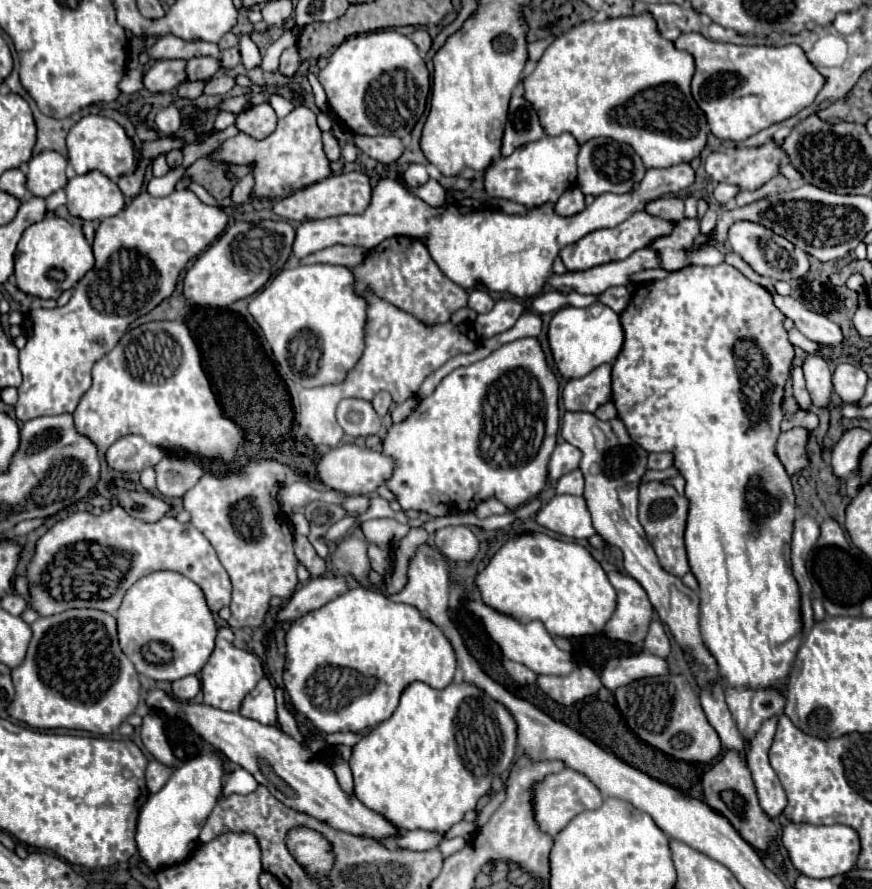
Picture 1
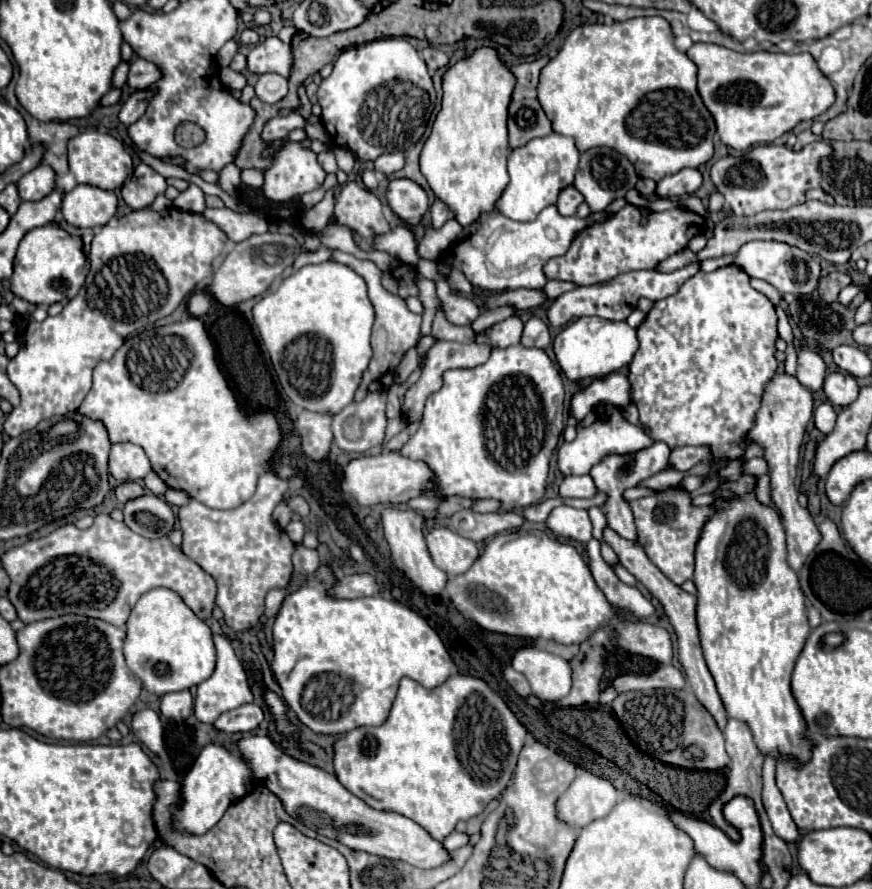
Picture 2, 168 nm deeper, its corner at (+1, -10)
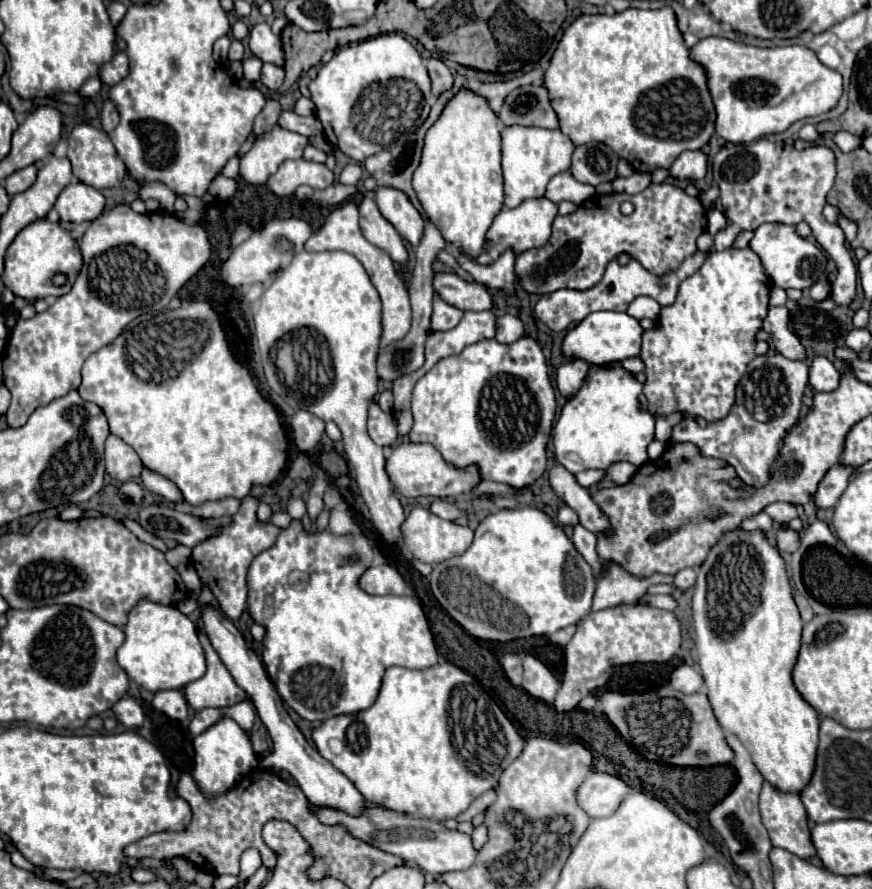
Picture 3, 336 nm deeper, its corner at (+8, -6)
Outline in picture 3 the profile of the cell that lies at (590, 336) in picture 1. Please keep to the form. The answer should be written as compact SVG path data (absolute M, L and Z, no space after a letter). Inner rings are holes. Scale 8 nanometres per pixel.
M591 312L585 320L567 330L561 342L561 354L567 360L585 360L593 366L605 366L615 360L637 356L641 350L641 334L643 328L639 322L625 312Z

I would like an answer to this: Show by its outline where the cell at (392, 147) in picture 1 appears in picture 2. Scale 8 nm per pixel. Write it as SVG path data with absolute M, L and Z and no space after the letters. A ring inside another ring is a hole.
M394 152L394 154L382 154L376 162L376 172L382 172L382 174L392 174L392 172L398 172L402 166L404 166L404 156L400 152Z

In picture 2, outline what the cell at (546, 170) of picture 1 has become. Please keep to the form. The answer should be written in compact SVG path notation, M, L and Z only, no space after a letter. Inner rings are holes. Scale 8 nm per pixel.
M548 134L544 138L528 140L522 148L514 148L508 156L510 184L506 186L502 198L496 202L496 210L512 220L534 220L538 212L550 204L556 204L558 192L574 182L578 168L578 148L570 136Z

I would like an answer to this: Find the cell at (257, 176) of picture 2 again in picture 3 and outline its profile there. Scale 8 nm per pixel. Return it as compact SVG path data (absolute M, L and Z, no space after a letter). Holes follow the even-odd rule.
M273 126L271 132L257 138L253 148L241 158L239 176L249 184L263 184L283 160L301 158L307 138Z

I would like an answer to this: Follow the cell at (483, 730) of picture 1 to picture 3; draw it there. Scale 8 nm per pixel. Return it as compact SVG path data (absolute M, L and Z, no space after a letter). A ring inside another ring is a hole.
M447 660L427 670L387 668L377 702L363 712L325 720L313 730L313 742L319 754L345 774L365 800L439 822L457 818L477 796L495 788L503 768L519 756L525 744L481 684Z

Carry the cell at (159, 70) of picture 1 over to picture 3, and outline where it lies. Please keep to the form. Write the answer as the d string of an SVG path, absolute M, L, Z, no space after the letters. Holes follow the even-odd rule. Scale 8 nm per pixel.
M105 100L103 110L101 110L101 128L109 134L115 130L117 124L119 124L119 110L113 104L113 100Z

